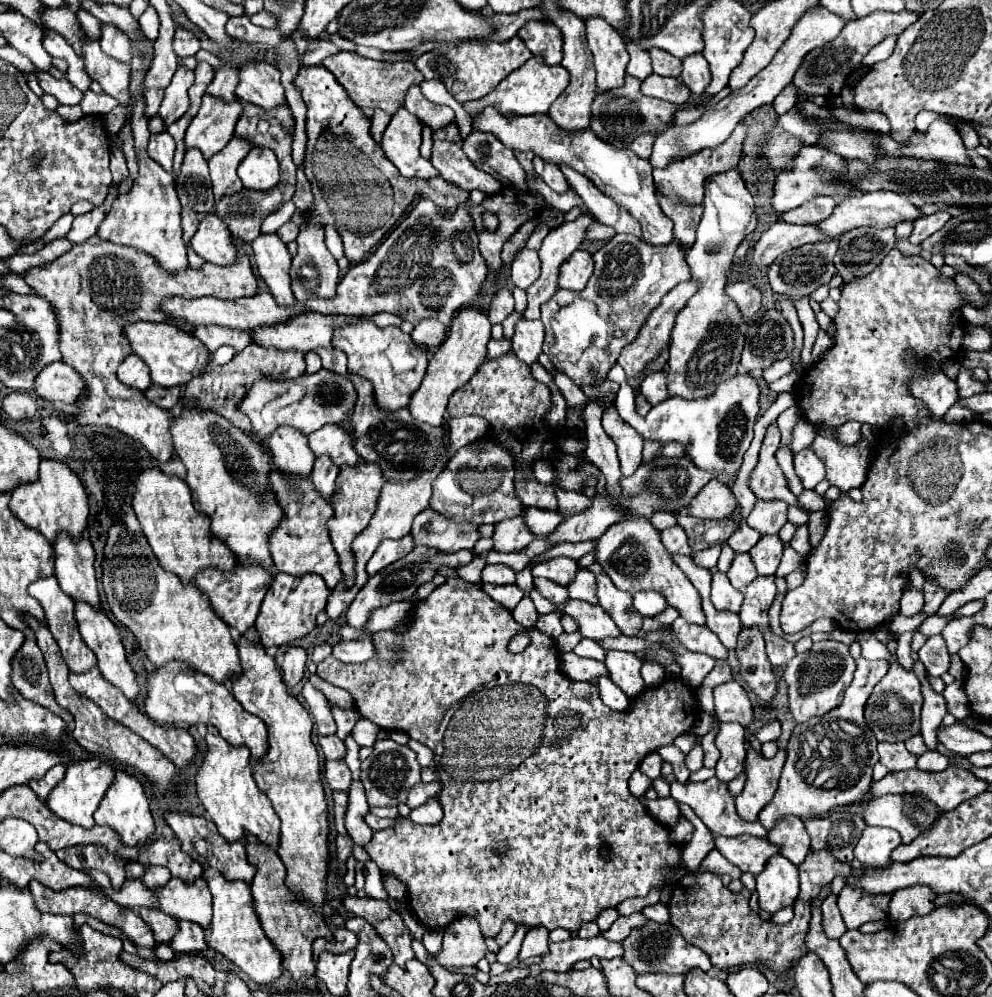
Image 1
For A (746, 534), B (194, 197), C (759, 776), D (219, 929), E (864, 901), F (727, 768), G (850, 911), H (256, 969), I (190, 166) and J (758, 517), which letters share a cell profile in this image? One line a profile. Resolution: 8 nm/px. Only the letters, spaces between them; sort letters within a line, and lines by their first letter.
A
B I
C
D H
E G
F
J

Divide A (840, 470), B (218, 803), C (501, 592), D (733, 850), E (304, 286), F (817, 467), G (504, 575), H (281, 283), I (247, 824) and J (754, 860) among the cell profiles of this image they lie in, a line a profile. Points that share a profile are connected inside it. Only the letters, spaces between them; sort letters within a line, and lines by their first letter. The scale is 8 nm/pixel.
A
B I
C
D J
E
F
G
H

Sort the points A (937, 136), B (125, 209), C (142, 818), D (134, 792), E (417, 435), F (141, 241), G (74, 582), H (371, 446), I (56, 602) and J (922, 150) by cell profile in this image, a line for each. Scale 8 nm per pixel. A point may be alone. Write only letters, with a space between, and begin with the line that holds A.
A J
B F
C D
E H
G
I

